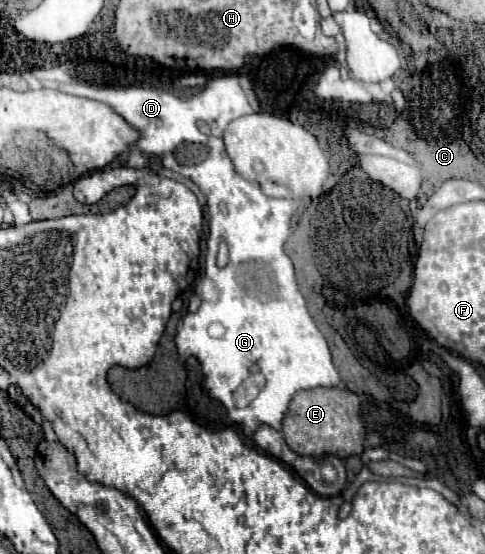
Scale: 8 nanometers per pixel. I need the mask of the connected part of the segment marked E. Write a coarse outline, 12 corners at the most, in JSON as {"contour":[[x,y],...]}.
{"contour":[[294,395],[284,439],[304,457],[362,455],[360,397]]}

